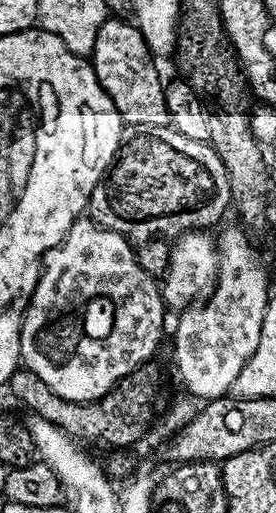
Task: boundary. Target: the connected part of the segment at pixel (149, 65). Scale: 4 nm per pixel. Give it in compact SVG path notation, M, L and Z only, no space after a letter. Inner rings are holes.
M110 17L98 29L91 53L91 63L101 88L113 100L117 112L128 126L166 126L164 79L159 79L153 56L144 37L134 23Z

